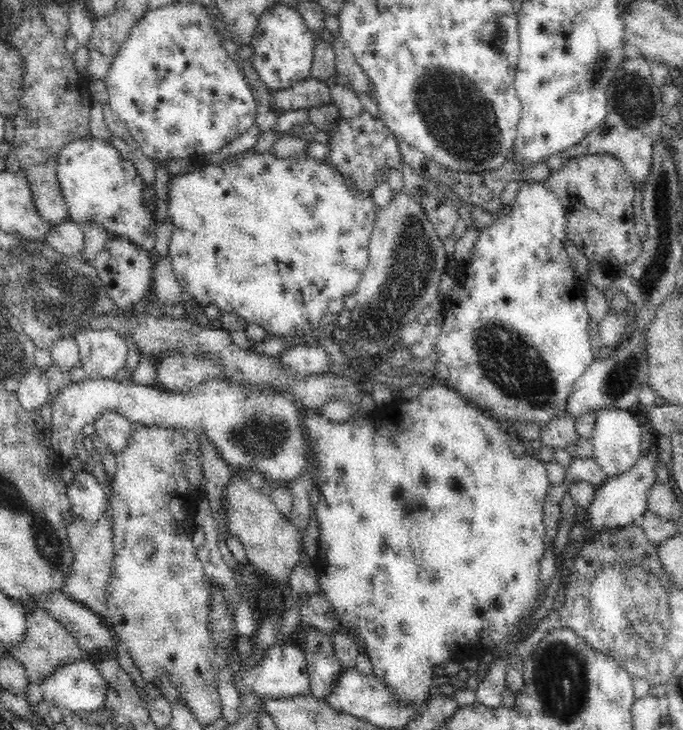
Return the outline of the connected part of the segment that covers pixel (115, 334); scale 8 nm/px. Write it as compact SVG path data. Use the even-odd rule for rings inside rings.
M86 328L74 336L79 347L80 365L88 379L116 378L116 372L124 368L128 354L128 339L118 330Z

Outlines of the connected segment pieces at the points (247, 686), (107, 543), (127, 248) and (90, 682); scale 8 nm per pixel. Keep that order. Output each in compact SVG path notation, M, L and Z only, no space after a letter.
M276 644L264 652L258 666L242 671L242 656L236 652L231 669L234 675L234 686L240 697L255 695L258 699L280 699L294 696L310 696L311 678L308 672L307 658L302 648L290 644Z
M101 511L100 519L90 520L80 516L67 526L67 537L76 555L70 577L67 578L65 595L76 602L84 602L90 610L106 616L106 590L112 576L113 562L116 558L114 527L108 512Z
M114 236L109 238L100 252L97 252L92 264L100 275L104 286L110 290L110 295L115 299L115 303L127 311L141 300L150 297L155 257L154 251L144 250L129 238Z
M90 660L77 662L75 665L66 665L58 668L50 677L38 684L43 692L44 699L54 704L64 712L90 712L102 709L111 690L103 675Z

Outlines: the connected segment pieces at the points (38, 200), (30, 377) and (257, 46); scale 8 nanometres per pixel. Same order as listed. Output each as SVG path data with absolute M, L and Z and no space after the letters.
M26 8L23 24L7 42L20 51L21 57L26 63L24 70L23 93L21 107L14 117L15 134L12 142L12 150L5 158L5 171L25 178L31 186L33 199L38 207L40 217L44 222L52 225L68 221L72 212L68 211L67 198L60 188L58 160L64 146L70 145L72 141L88 140L92 136L89 133L88 122L90 122L90 108L92 108L92 95L88 90L89 81L76 71L74 58L68 53L65 47L65 40L54 35L48 23L43 19L42 11L36 8Z
M34 367L23 376L19 389L15 393L25 410L36 411L44 406L45 402L50 402L51 391L48 389L48 378L44 373L44 369Z
M277 3L260 17L255 37L250 42L253 55L248 62L270 91L284 90L311 77L315 42L300 11Z

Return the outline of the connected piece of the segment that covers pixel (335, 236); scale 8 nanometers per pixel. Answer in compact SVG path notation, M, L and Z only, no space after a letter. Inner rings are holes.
M255 147L250 148L250 150L242 150L242 152L232 155L219 165L205 164L201 162L201 165L198 166L192 173L175 176L172 180L169 180L168 183L167 204L169 216L171 222L173 223L173 231L171 233L168 250L172 259L172 268L175 277L178 279L178 282L183 288L185 294L195 298L201 306L214 304L214 306L218 307L220 311L234 312L239 317L239 320L244 324L256 324L265 328L268 335L278 334L282 336L294 336L294 334L302 334L304 331L315 330L319 327L319 323L322 320L322 316L324 316L324 312L327 311L326 306L328 306L328 302L342 301L344 300L344 296L347 294L355 294L360 279L363 277L363 272L369 265L369 242L371 241L371 234L375 225L377 212L379 211L378 205L375 203L375 199L372 198L372 193L368 190L359 190L359 187L356 185L356 181L347 178L347 175L343 174L343 171L339 170L339 167L335 166L334 162L327 162L327 159L316 160L316 158L312 158L312 156L307 156L305 152L300 154L274 156L274 154L272 154L269 150L256 152Z

